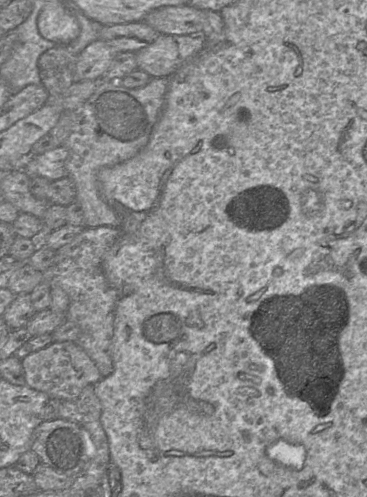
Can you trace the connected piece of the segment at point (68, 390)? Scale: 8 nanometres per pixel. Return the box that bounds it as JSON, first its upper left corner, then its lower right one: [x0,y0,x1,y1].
[21,341,102,401]

